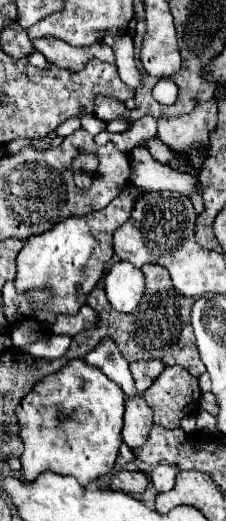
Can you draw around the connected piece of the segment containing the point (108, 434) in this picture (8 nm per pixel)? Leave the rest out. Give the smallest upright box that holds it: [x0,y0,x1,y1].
[16,358,124,486]

